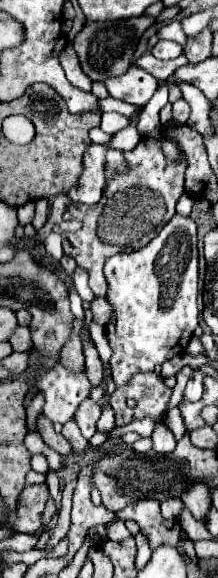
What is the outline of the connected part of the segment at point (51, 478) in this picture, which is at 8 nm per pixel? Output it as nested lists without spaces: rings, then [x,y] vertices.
[[[49,469],[46,474],[46,483],[49,487],[50,496],[54,500],[54,503],[59,511],[61,509],[61,500],[62,500],[62,493],[60,490],[60,481],[59,477],[56,474],[56,471],[53,469]]]

